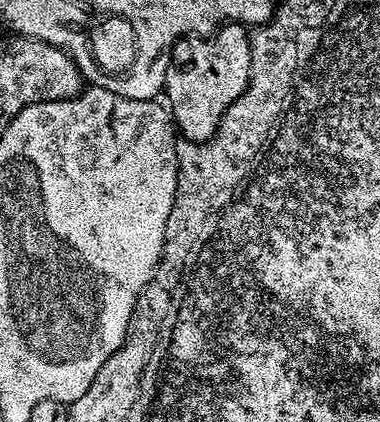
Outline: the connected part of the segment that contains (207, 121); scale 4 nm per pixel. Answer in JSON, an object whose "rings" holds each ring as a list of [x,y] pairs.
{"rings":[[[230,22],[206,38],[181,38],[169,53],[167,73],[163,75],[163,92],[166,107],[178,135],[184,140],[207,140],[213,136],[223,115],[245,89],[251,78],[251,32],[242,24]]]}

